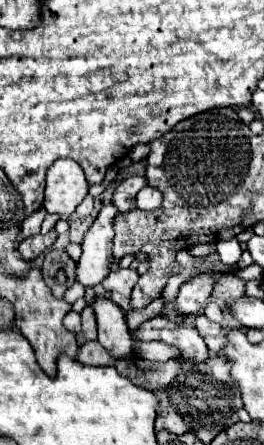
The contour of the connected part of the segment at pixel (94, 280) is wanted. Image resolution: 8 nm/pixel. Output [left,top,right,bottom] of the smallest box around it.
[76,204,118,286]

